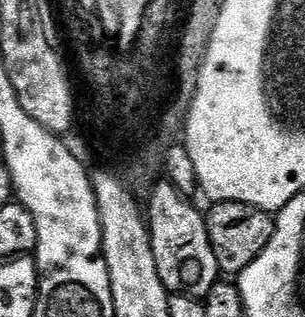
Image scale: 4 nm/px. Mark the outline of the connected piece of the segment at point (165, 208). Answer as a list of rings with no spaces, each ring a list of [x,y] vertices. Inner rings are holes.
[[[161,180],[150,192],[148,206],[146,202],[146,217],[152,232],[152,247],[154,258],[158,264],[158,274],[162,276],[162,284],[173,295],[188,295],[191,298],[203,299],[214,288],[221,277],[220,265],[214,256],[214,248],[210,244],[208,224],[205,215],[195,206],[193,199],[184,194],[171,181]]]

